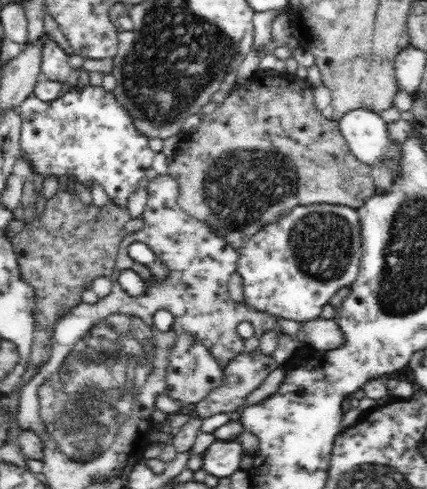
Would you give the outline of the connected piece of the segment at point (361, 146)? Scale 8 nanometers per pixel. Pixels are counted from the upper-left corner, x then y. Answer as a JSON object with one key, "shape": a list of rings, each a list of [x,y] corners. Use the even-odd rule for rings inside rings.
{"shape":[[[355,110],[337,120],[350,150],[366,165],[387,161],[391,174],[396,180],[402,169],[402,144],[390,138],[386,121],[376,112]]]}

